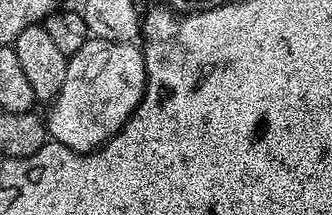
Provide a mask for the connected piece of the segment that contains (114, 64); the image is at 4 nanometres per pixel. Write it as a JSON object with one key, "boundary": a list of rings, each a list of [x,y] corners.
{"boundary":[[[90,38],[83,50],[68,57],[67,75],[59,94],[48,105],[47,132],[56,143],[67,146],[73,152],[95,152],[113,137],[133,116],[134,110],[145,93],[145,54],[136,43],[107,42]]]}

